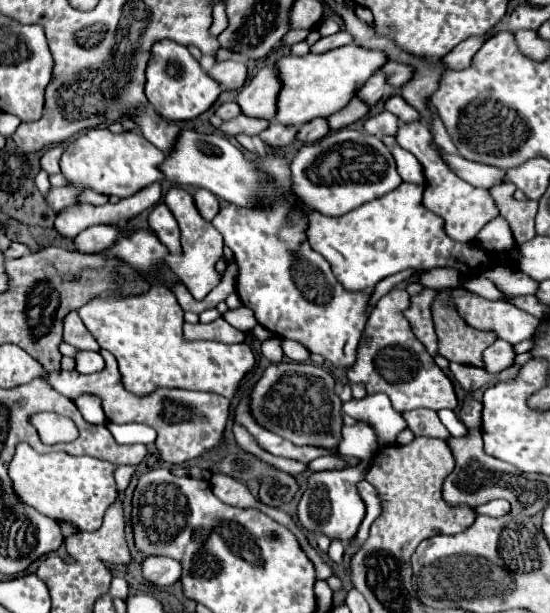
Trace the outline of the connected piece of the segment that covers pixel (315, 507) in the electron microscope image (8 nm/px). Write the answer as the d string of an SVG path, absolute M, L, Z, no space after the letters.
M343 469L343 471L319 471L311 473L307 479L307 491L303 491L303 497L297 507L299 523L309 531L325 533L327 537L335 539L339 537L343 543L347 543L359 529L359 523L365 517L365 503L359 495L353 495L357 489L357 481L365 479L365 469Z

